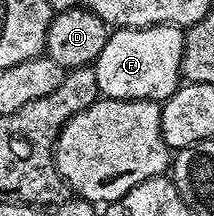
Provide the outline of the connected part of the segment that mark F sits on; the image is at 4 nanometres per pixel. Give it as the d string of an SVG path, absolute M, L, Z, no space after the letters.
M121 27L112 30L105 49L93 64L97 73L97 89L104 99L154 99L166 101L181 86L183 56L182 27Z

